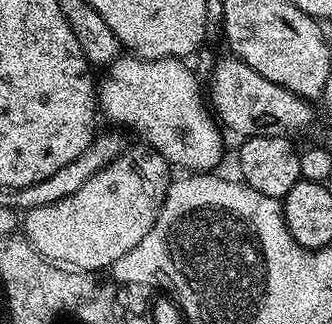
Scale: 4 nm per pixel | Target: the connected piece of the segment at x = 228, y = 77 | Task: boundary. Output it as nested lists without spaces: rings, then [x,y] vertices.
[[[217,57],[210,75],[210,106],[225,131],[233,130],[240,134],[241,139],[270,136],[292,140],[295,139],[295,134],[311,128],[316,114],[312,111],[313,103],[309,99],[300,98],[294,92],[274,84],[274,80],[266,80],[266,76],[250,68],[250,64],[241,58],[227,57]]]

